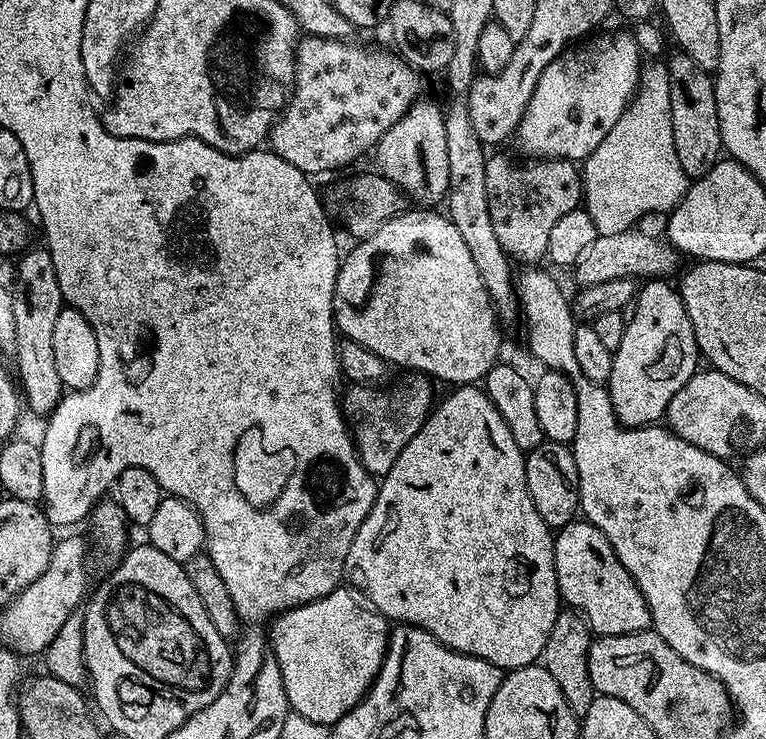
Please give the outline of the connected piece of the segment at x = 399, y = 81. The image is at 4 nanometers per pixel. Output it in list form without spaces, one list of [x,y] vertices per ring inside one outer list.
[[[305,35],[296,45],[296,83],[288,106],[268,134],[271,151],[277,152],[298,170],[332,172],[358,159],[363,152],[371,153],[376,143],[408,112],[410,105],[421,99],[424,84],[421,73],[403,60],[395,51],[371,52],[360,44],[348,40]]]

